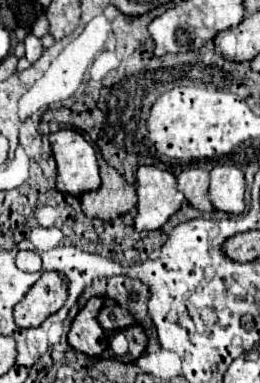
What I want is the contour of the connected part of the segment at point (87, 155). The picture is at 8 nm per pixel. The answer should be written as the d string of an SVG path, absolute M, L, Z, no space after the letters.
M59 130L49 134L49 142L57 162L59 192L81 196L101 186L95 150L77 130Z

